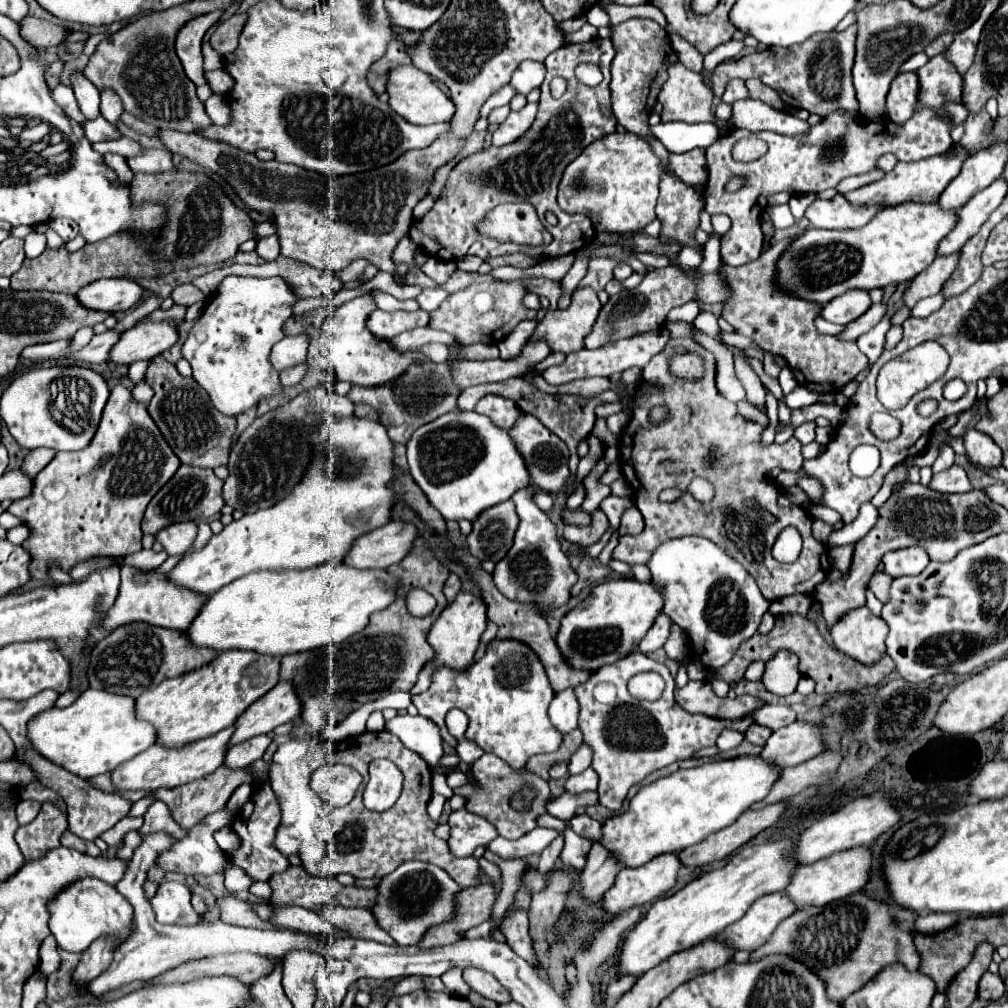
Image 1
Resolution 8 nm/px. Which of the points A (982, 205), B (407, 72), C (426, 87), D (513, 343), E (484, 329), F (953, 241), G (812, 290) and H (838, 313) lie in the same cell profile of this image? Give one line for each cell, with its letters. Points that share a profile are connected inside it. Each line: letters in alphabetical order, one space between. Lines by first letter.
A F
B C
D
E
G
H

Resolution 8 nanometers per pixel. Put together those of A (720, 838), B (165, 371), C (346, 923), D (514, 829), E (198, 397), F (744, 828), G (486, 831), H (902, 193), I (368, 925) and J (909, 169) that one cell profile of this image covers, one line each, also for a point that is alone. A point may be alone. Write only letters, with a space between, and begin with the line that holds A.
A F
B E
C I
D
G
H J

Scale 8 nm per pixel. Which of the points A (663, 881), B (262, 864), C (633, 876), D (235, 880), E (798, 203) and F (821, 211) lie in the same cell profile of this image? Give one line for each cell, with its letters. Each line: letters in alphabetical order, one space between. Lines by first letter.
A C
B
D
E
F

